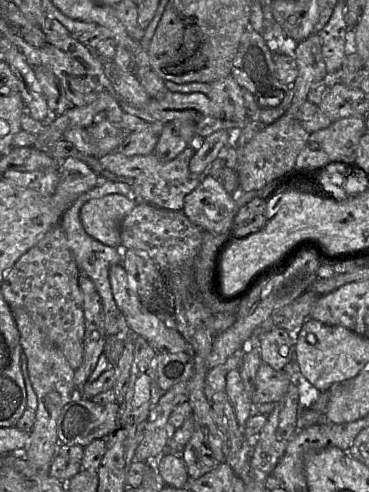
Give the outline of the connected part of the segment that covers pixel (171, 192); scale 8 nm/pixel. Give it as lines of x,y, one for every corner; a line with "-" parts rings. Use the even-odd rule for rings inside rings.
190,144
173,160
162,162
153,154
125,156
112,152
99,158
102,167
119,176
133,180
131,188
135,194
136,203
149,203
158,208
172,211
182,211
185,197
191,193
203,180
206,173
194,174
189,170
189,163
196,152
197,144

